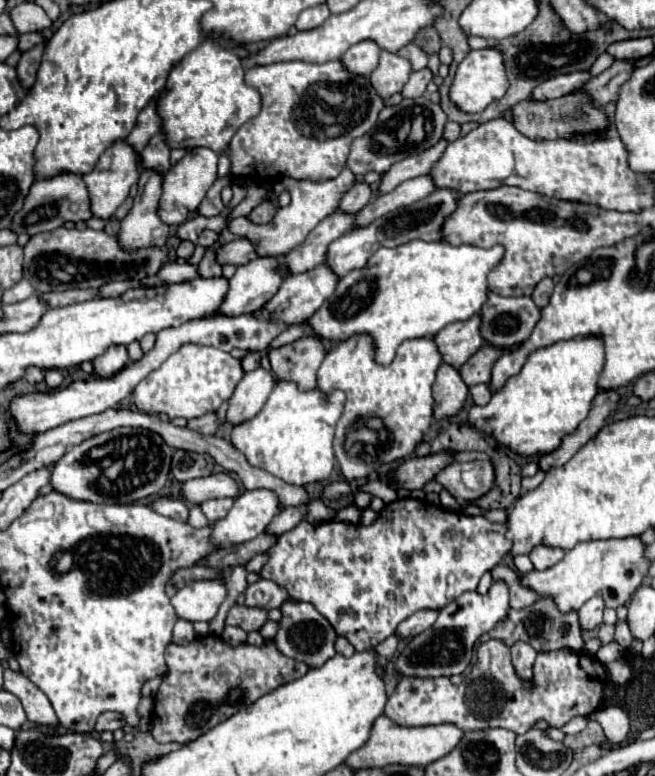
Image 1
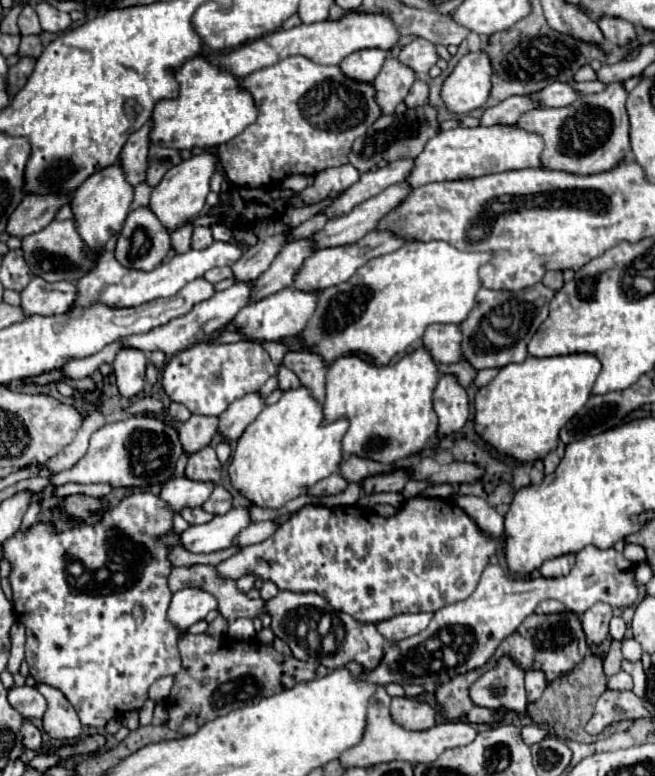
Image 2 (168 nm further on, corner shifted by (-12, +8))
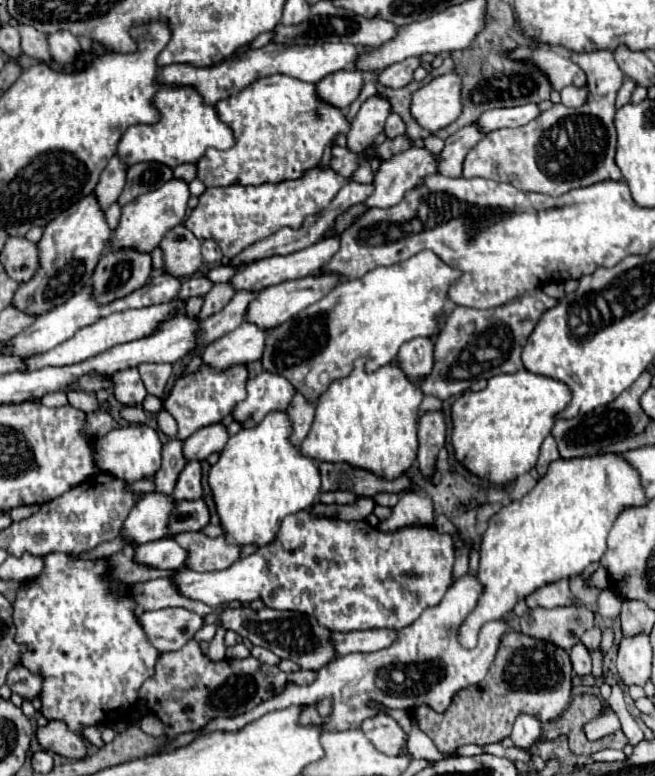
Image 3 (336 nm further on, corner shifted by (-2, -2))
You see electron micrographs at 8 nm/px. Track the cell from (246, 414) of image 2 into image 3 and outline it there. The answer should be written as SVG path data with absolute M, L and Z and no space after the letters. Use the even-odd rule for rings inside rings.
M223 424L207 426L203 430L197 430L191 438L183 442L183 456L185 460L205 460L211 452L221 452L227 444L229 436Z

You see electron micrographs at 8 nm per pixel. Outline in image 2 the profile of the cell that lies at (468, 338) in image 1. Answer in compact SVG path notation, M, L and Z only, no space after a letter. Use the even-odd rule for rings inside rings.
M431 324L423 336L423 344L441 364L457 364L463 360L461 340L463 332L457 324Z

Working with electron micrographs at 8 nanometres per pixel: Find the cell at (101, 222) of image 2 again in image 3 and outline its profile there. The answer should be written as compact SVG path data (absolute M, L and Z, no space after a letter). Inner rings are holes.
M93 194L83 198L83 202L77 202L75 206L71 206L71 210L65 210L63 214L59 214L59 218L51 220L45 226L43 236L37 242L39 268L35 276L29 282L19 284L11 306L15 306L17 310L23 310L25 314L41 316L65 304L71 296L81 292L81 288L91 282L91 274L105 250L109 234L111 230Z

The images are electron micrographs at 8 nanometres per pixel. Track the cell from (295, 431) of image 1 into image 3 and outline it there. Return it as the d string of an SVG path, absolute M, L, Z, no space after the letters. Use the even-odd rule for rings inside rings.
M271 412L265 416L265 420L259 426L243 428L241 432L231 436L223 452L219 454L219 462L211 466L207 482L213 492L215 508L221 520L221 528L223 528L223 538L229 544L235 544L235 546L255 544L257 548L261 548L261 546L275 542L283 518L299 510L309 510L313 502L317 500L319 490L321 490L321 478L315 466L315 460L301 456L301 452L295 446L291 446L289 434L291 434L291 422L287 414Z

